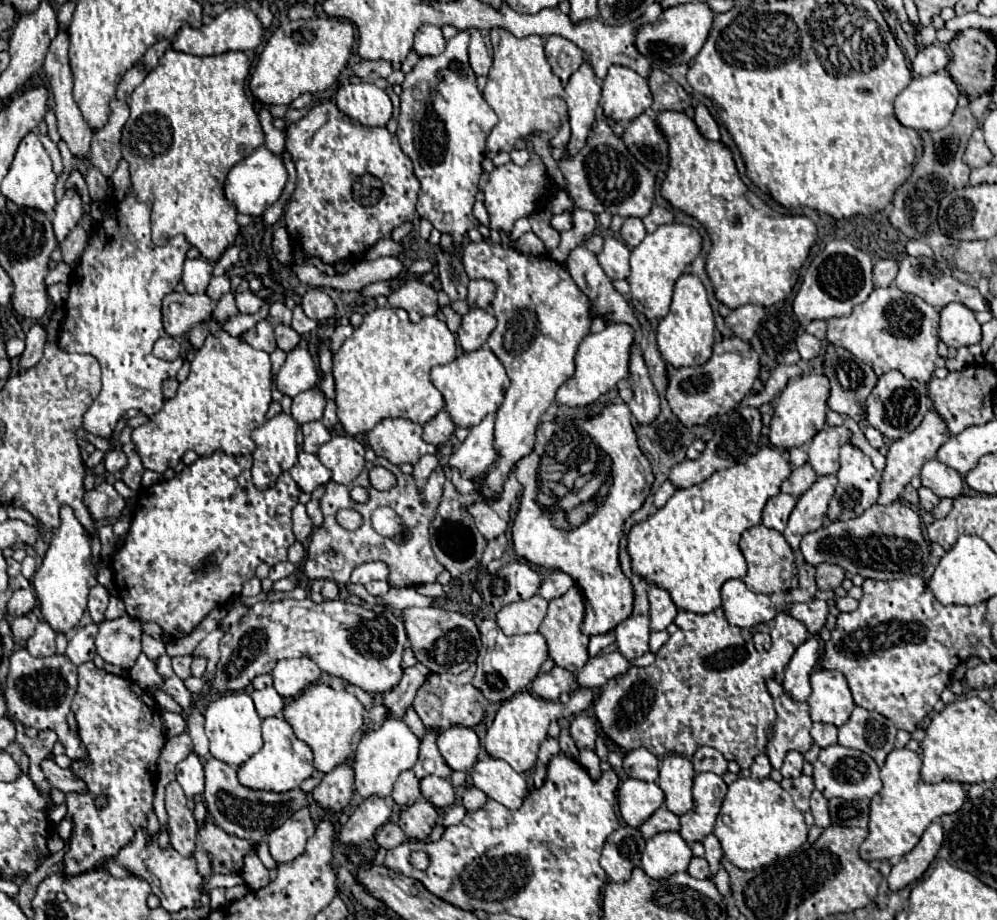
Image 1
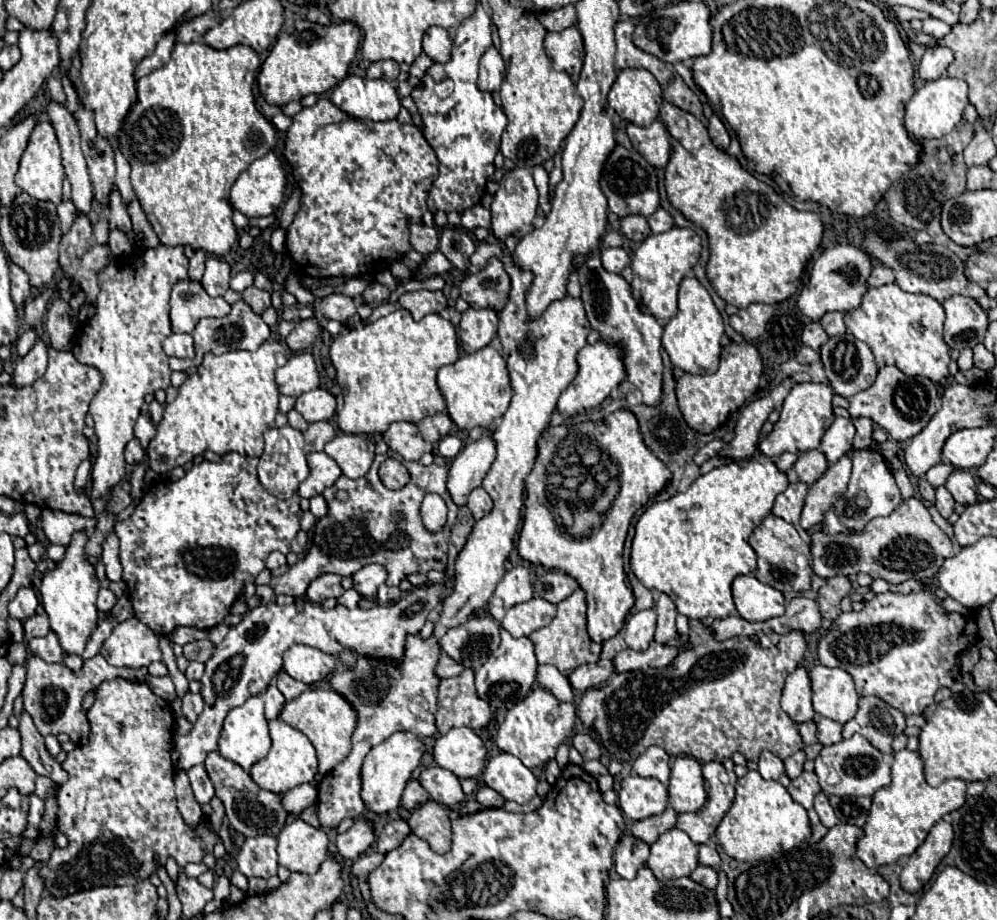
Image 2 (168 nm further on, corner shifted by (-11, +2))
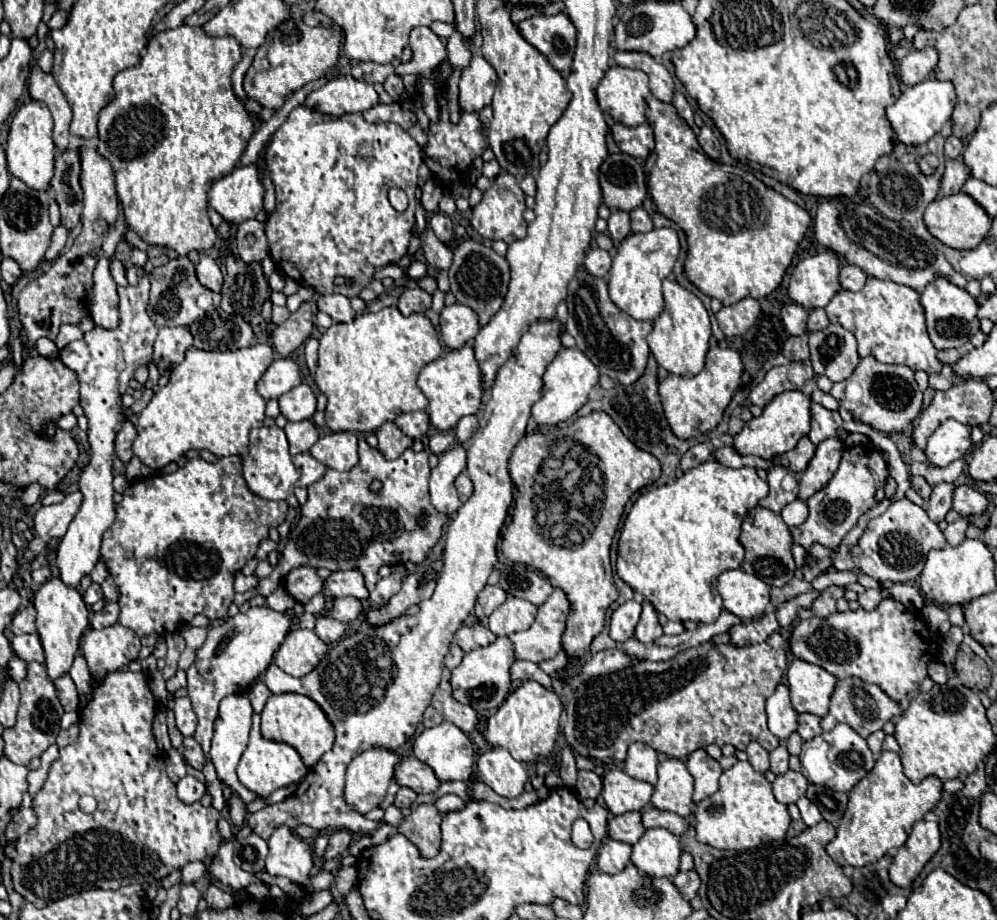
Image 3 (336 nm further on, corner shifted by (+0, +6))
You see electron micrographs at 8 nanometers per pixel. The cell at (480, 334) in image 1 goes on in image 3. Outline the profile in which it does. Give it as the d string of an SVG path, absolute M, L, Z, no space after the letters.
M460 303L444 307L440 311L440 337L450 349L460 349L468 339L480 331L476 313Z

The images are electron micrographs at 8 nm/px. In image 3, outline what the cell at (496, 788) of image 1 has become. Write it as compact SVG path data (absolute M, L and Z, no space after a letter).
M496 747L478 757L476 779L502 797L518 797L524 791L528 775L520 761L516 761L506 749Z

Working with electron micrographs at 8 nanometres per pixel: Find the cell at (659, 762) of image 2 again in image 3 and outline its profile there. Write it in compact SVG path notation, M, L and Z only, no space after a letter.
M632 743L628 747L628 759L624 761L624 771L630 773L630 777L638 777L640 781L654 785L656 767L658 767L658 755L650 745Z

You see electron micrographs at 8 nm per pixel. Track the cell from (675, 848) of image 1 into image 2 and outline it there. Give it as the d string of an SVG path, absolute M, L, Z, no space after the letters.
M671 829L663 833L653 845L647 867L657 879L679 879L693 873L697 867L697 845L681 829Z

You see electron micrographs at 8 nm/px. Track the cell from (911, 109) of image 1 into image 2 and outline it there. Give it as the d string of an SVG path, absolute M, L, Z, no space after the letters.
M939 77L935 81L925 81L923 87L915 91L911 101L905 105L905 127L915 139L933 139L943 137L955 129L963 117L963 109L969 103L967 83L963 79Z

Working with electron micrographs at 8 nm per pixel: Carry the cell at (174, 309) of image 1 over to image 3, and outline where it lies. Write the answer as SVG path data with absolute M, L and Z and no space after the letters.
M188 257L170 259L166 265L160 265L150 271L150 299L148 299L148 313L156 327L176 327L176 325L190 325L198 317L212 313L220 305L220 293L214 293L200 285L194 273L194 265Z

